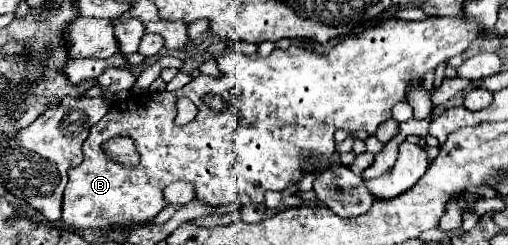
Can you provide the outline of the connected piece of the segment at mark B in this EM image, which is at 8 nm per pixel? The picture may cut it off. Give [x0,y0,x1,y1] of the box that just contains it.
[62,17,474,229]

